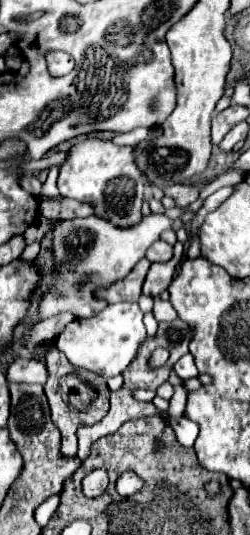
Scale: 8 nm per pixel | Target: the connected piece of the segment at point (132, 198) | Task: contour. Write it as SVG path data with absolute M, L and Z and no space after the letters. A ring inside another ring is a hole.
M84 138L68 150L68 158L60 166L58 190L64 198L88 202L96 208L96 216L126 228L142 218L140 206L144 202L142 172L136 168L132 146L118 146L104 138Z

